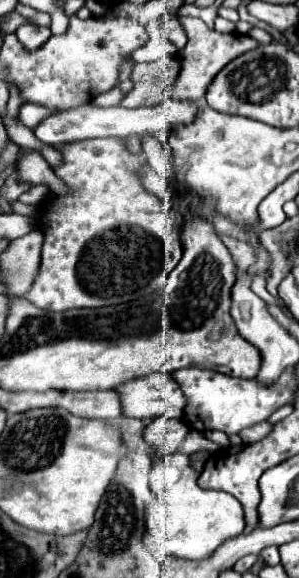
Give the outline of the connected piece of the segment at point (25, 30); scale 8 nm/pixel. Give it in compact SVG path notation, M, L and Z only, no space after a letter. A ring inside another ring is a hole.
M23 24L17 30L17 38L23 44L25 50L37 50L39 46L43 46L51 36L49 28L41 28L41 26L33 26L33 24Z

